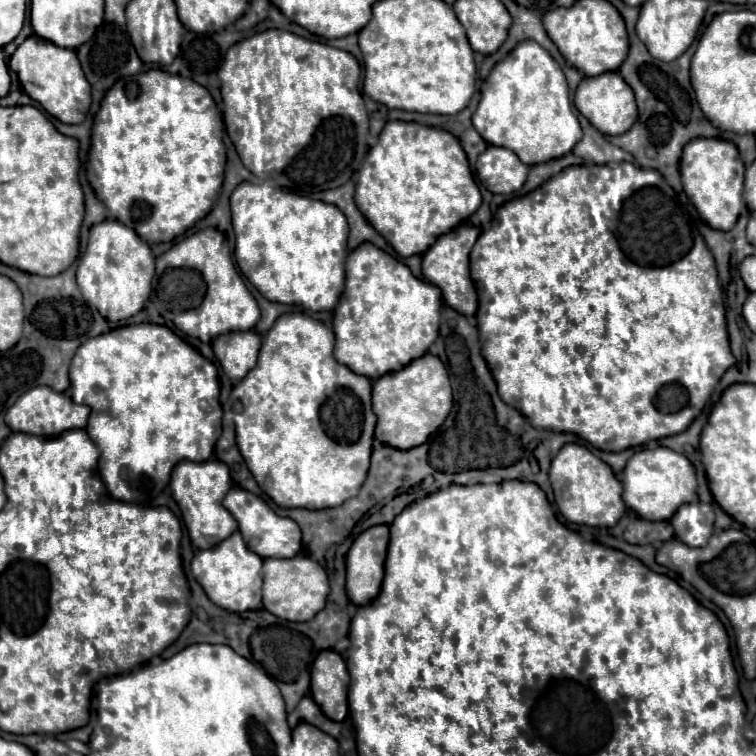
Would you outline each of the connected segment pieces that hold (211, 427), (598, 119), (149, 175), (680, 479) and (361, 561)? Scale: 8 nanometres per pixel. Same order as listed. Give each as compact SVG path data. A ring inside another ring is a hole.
M140 323L140 325L126 325L126 327L118 327L114 331L108 331L104 335L98 335L98 337L92 337L90 341L82 343L74 357L72 357L72 363L70 363L70 395L72 395L72 401L74 403L82 403L82 405L88 405L92 409L90 413L90 421L88 421L88 427L86 431L90 433L92 441L98 445L100 449L100 459L98 459L98 467L100 467L100 477L110 493L112 499L116 501L124 501L124 503L136 503L136 505L142 505L142 503L148 503L150 499L154 499L170 481L170 473L174 469L176 463L180 461L208 461L210 455L212 455L212 449L220 437L220 421L222 421L222 407L220 407L220 401L218 401L218 371L216 367L204 359L196 349L192 349L186 341L182 341L170 327L166 325L152 325L152 323Z
M602 73L598 77L584 77L582 85L578 85L574 105L604 135L622 135L638 119L634 93L630 85L626 85L626 81L618 77L618 73Z
M150 69L150 71L144 71L144 73L138 73L136 77L130 77L126 87L120 85L120 81L116 81L108 89L108 93L104 95L100 111L94 117L92 147L90 147L90 153L88 153L86 175L88 175L88 181L90 181L90 185L96 193L96 197L108 207L108 211L112 213L114 219L118 219L126 227L134 229L138 233L138 237L142 237L148 243L166 243L166 241L172 241L174 237L186 233L190 227L194 227L202 217L208 215L208 211L216 203L216 195L220 191L222 177L224 177L224 165L226 165L226 147L224 147L222 137L224 137L224 121L222 121L222 115L220 115L212 95L208 93L206 87L198 85L192 79L180 77L180 75L170 75L170 73L160 71L160 69Z
M668 447L636 451L622 473L622 499L646 521L668 521L680 505L696 501L696 473L692 463Z
M374 525L360 533L346 555L346 593L354 605L368 605L382 587L388 527Z

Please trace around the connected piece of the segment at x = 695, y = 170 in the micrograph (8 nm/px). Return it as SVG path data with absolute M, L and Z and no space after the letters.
M704 139L690 141L686 145L680 161L682 185L690 201L694 203L700 217L718 231L730 231L744 207L742 189L744 189L744 161L734 143L722 139Z

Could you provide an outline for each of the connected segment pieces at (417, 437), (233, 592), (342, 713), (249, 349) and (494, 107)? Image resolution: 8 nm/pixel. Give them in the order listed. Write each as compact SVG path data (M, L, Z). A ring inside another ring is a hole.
M426 355L398 373L386 373L386 377L374 381L372 409L378 417L376 439L384 445L406 451L426 443L452 409L452 387L446 367L438 357Z
M236 531L226 541L218 543L214 549L198 551L192 559L192 575L208 595L212 603L218 607L232 611L232 613L244 613L250 609L262 609L262 559L252 553L246 543L242 541L242 535Z
M322 651L312 669L312 699L332 721L344 721L348 713L348 671L336 651Z
M234 331L218 335L212 341L214 355L232 381L240 381L250 369L254 369L260 345L262 339L256 331Z
M522 41L482 83L482 99L472 123L488 145L514 151L522 163L540 165L560 159L582 139L578 117L572 113L566 77L558 63L534 41Z

